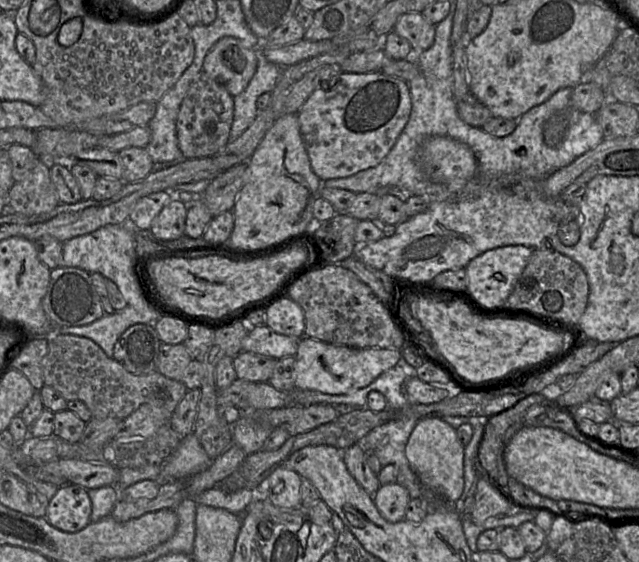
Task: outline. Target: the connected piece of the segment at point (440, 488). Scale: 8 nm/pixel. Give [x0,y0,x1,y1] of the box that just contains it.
[405,416,465,502]

